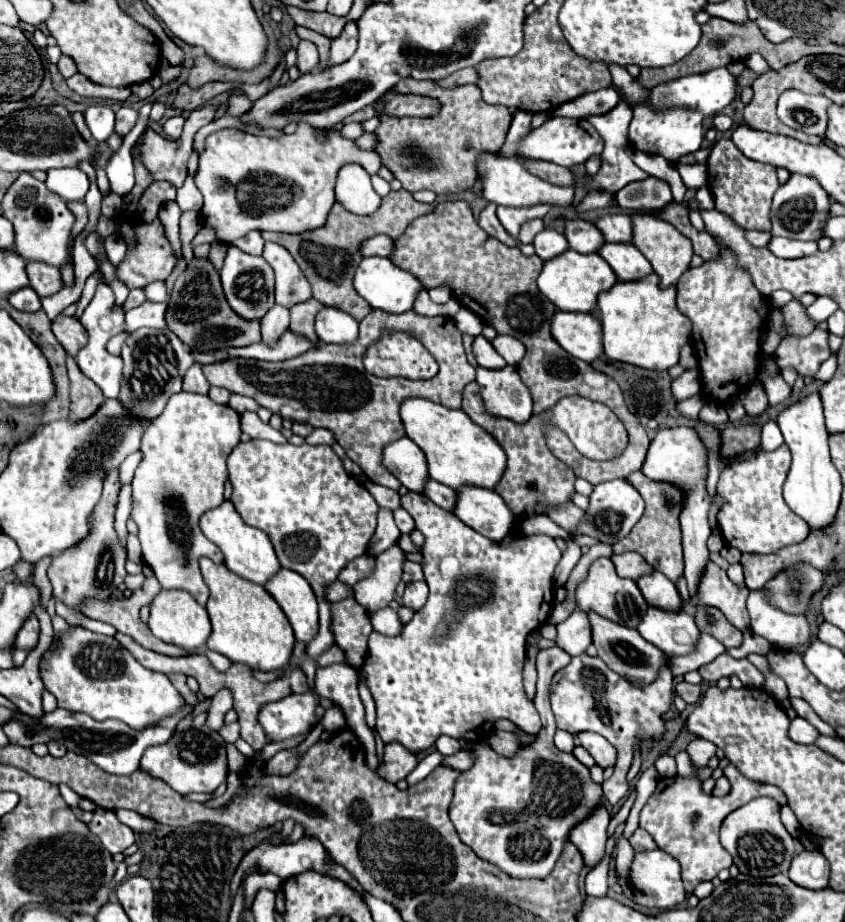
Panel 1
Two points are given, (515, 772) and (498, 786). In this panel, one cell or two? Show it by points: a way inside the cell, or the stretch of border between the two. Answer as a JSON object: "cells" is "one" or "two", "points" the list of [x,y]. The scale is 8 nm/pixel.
{"cells":"one","points":[[499,791]]}

